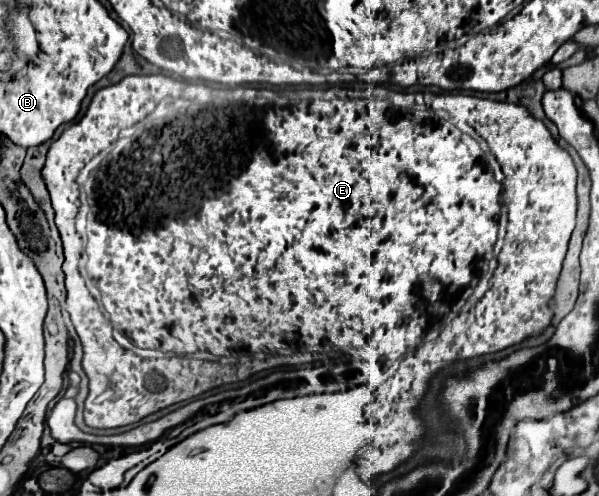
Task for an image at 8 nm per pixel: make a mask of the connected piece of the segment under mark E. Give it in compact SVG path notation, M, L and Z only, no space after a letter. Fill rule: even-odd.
M164 74L126 76L126 78L120 80L118 84L98 90L96 96L94 96L92 102L90 102L90 108L88 108L86 116L84 116L78 124L72 124L70 128L66 128L66 130L62 132L62 136L60 136L56 142L52 142L52 146L50 146L47 153L44 168L42 168L42 176L50 194L52 207L55 211L54 222L56 222L56 228L58 228L58 232L60 232L62 248L64 248L64 264L62 264L62 272L64 272L64 284L66 284L66 310L68 310L68 314L70 314L72 326L74 326L74 330L76 330L76 334L78 334L78 338L80 338L80 342L82 342L82 350L84 350L84 356L82 356L82 370L84 370L86 376L88 376L88 388L90 388L90 394L88 394L88 398L86 398L86 402L84 402L84 422L86 422L86 426L98 428L98 430L110 430L110 428L130 426L130 424L136 424L136 422L140 422L142 418L146 418L146 416L150 416L150 414L154 414L154 412L158 412L158 410L164 410L164 408L174 406L174 404L192 402L192 400L200 398L200 396L202 396L204 392L208 392L208 390L214 390L214 388L220 388L220 386L226 386L226 384L232 384L232 382L242 382L242 380L246 380L246 378L250 378L250 376L254 376L254 374L258 374L258 372L262 372L262 370L270 370L270 366L300 367L302 365L325 363L328 360L336 361L344 356L349 358L360 358L361 369L363 369L363 362L370 362L370 366L374 366L367 375L372 375L372 378L374 375L376 381L374 385L369 384L368 389L371 392L370 394L376 392L376 416L380 416L380 436L396 436L396 444L400 444L400 440L402 440L402 456L408 456L408 458L414 454L414 448L418 446L420 438L424 438L424 432L426 432L426 426L424 426L424 422L418 418L416 408L418 408L418 404L422 402L424 394L428 392L430 380L432 380L440 370L444 370L446 366L450 366L450 364L454 364L454 362L458 362L458 360L478 358L478 356L494 354L494 352L500 352L500 350L504 350L504 348L516 346L516 344L520 344L522 340L526 340L526 338L530 338L530 336L542 334L542 332L550 326L552 316L554 316L554 314L552 314L552 308L550 308L550 300L552 300L554 290L556 290L556 282L558 282L558 276L560 276L560 270L562 270L562 262L564 262L564 256L566 256L566 250L568 250L568 240L570 240L572 230L574 230L574 226L576 226L576 204L578 204L578 202L576 202L576 166L574 166L570 154L568 154L564 148L560 148L560 146L556 144L556 140L552 138L550 130L548 130L540 120L536 120L536 118L534 118L524 106L520 106L520 104L494 102L494 100L478 98L474 95L463 93L409 93L405 91L394 92L394 90L386 90L386 88L376 88L372 98L354 98L354 89L352 90L351 88L339 86L330 87L326 90L319 88L298 90L296 87L293 88L290 86L286 87L285 90L266 90L266 88L264 88L264 90L254 90L254 88L250 86L246 86L245 88L244 86L240 86L240 88L222 90L222 88L211 88L205 84L174 80L174 78L164 76ZM133 126L134 136L129 136L128 140L126 140L126 138L120 140L120 133L122 135L123 130L124 132L127 131L127 133L128 130L130 130L131 133L131 128ZM119 141L128 142L128 146L124 148L124 144L122 144L122 150L116 152L116 168L114 168L114 166L106 166L106 170L102 172L102 176L100 176L100 180L98 180L98 184L96 184L95 175L99 170L102 170L102 165L101 163L91 163L90 160L96 156L98 150L104 150L104 148L108 148L110 144L119 143ZM154 144L156 144L156 148L160 148L160 156L168 156L168 164L160 164L160 160L156 160L156 156L154 156ZM132 176L136 176L136 184L128 184L128 180L132 180ZM96 196L124 196L124 218L120 218L120 228L116 225L109 225L96 220L97 214L100 211L96 202ZM74 216L76 216L76 230L74 230ZM85 254L87 260L86 265L83 269L78 269L78 260L85 256ZM468 296L484 296L484 298L482 298L470 312L456 316L454 322L452 322L450 326L446 326L434 342L424 342L424 336L426 336L430 330L436 328L436 314L432 314L430 308L432 308L434 304L438 304L438 302L452 302L452 304L458 302L458 304L460 304L460 300L462 300L462 304L464 304L464 300L466 300ZM114 330L122 331L126 336L130 336L136 348L156 348L156 350L164 352L164 358L158 358L158 360L142 360L142 358L134 356L132 352L122 350L122 348L116 344L116 340L112 338ZM198 350L208 350L208 352L212 352L214 356L224 354L224 350L228 350L228 356L230 356L230 354L236 354L236 352L246 352L246 350L252 352L252 354L265 352L266 354L277 353L283 356L276 356L276 354L274 354L274 356L266 358L264 362L252 364L250 368L246 368L246 366L222 366L222 364L210 362L210 372L206 372L206 370L200 370L202 362L198 362L198 360L191 358L191 355L193 355L194 352L198 352ZM400 358L404 358L404 360L402 360L400 366L398 366L398 376L394 376L395 374L383 374L383 368L390 366L392 362L396 362L396 360L400 360Z

